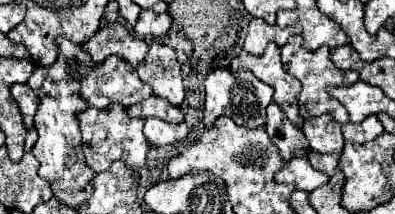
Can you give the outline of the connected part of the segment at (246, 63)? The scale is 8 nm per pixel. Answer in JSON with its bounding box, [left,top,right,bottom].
[230,45,304,129]

